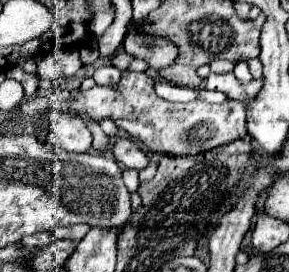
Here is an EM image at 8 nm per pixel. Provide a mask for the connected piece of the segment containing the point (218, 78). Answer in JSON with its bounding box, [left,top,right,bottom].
[206,73,262,99]

